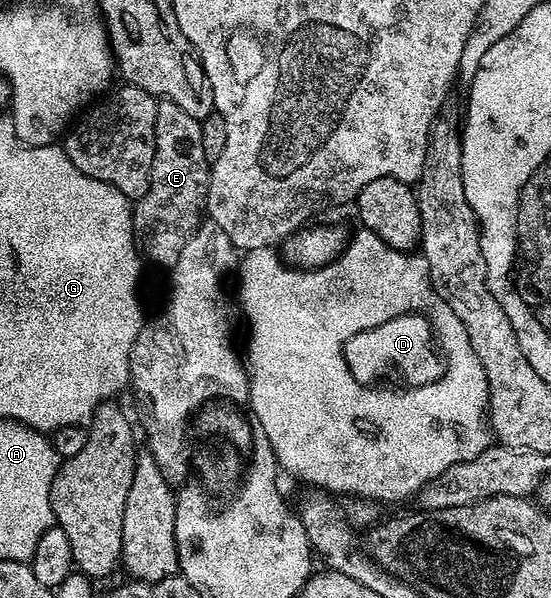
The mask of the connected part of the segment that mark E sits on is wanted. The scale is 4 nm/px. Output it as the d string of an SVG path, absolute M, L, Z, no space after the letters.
M169 100L159 101L154 127L156 128L156 152L152 156L150 187L148 192L144 192L142 198L133 203L134 233L140 243L140 250L145 261L169 268L176 264L176 260L180 260L180 252L184 252L184 244L188 244L188 240L196 232L198 225L204 221L212 163L204 158L201 121L188 116L188 112L180 108L180 104L172 104Z

